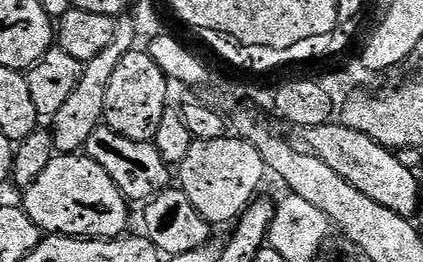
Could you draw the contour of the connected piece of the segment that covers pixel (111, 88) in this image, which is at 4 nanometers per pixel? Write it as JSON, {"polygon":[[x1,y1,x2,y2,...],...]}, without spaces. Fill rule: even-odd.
{"polygon":[[132,49,129,54,122,56,118,68,114,68,114,76,110,76,103,121,111,130,130,140,147,142,155,139,162,112,170,102,168,86,170,87,169,79,164,77,162,68,154,64,152,57,143,49]]}

